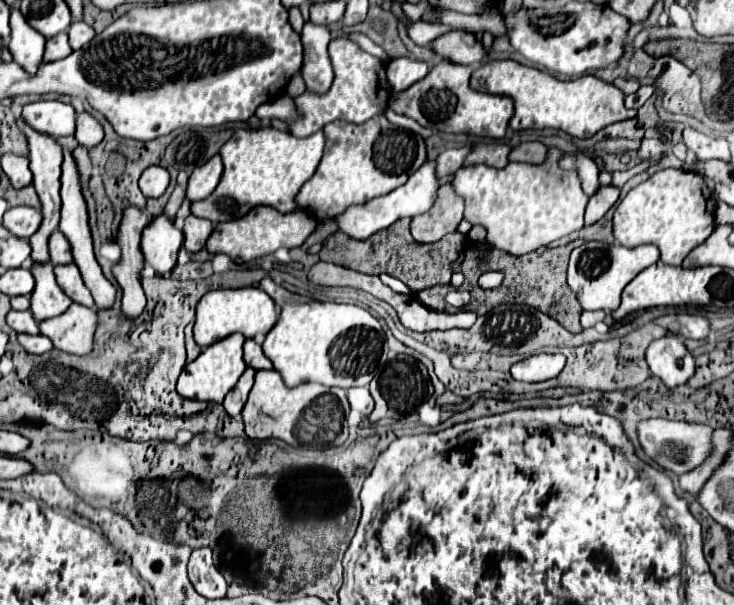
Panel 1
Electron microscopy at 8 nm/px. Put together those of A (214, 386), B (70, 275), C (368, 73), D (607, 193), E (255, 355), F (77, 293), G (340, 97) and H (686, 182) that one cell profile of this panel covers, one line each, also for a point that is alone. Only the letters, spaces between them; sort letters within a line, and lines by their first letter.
A
B F
C G
D
E
H

